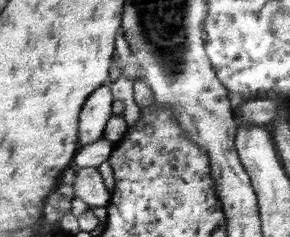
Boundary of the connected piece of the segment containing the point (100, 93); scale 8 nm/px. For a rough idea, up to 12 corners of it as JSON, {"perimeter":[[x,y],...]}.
{"perimeter":[[110,84],[102,85],[82,109],[80,141],[103,137],[113,116]]}

